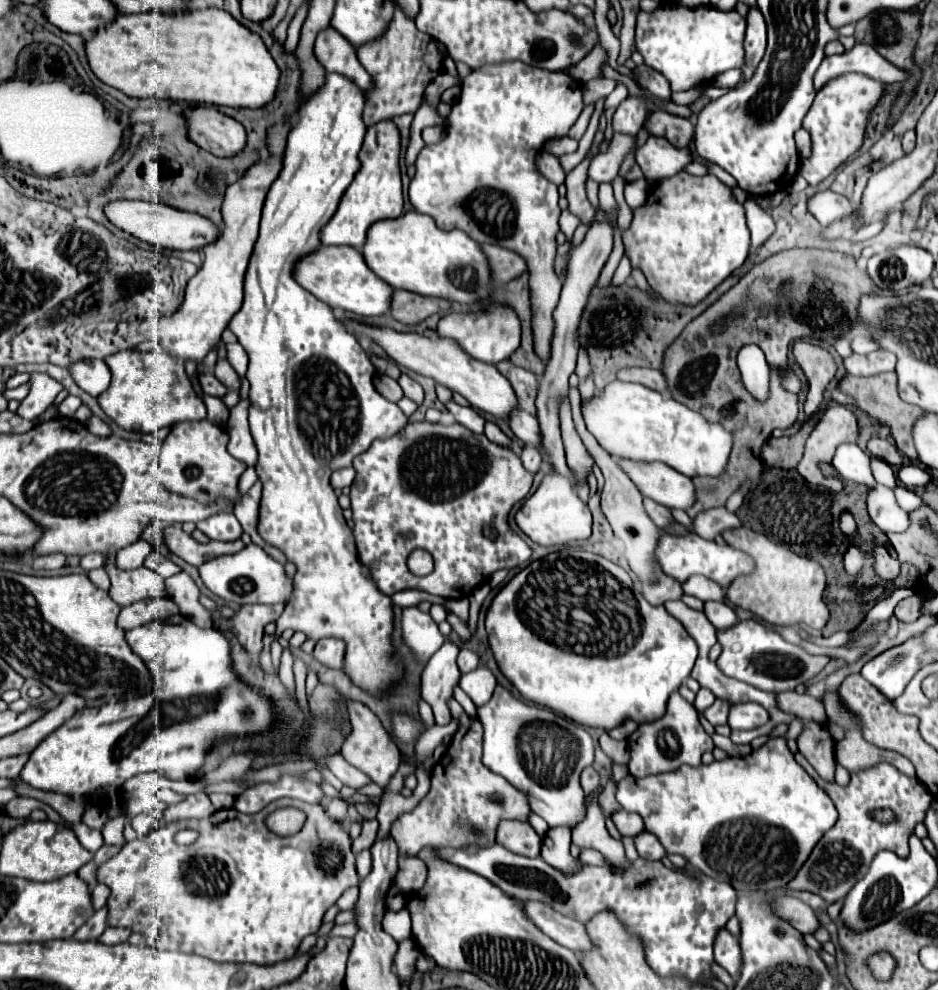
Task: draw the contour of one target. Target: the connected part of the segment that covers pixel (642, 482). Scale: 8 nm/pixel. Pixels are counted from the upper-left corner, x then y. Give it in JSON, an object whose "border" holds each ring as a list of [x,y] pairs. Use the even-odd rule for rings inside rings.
{"border":[[[620,460],[620,466],[636,488],[654,502],[678,510],[694,506],[696,490],[692,480],[674,472],[674,468],[666,468],[666,464],[634,464],[632,460]]]}

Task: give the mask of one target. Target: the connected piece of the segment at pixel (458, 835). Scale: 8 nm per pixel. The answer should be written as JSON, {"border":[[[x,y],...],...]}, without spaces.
{"border":[[[448,700],[448,706],[452,710],[452,716],[460,718],[460,728],[454,734],[450,746],[446,748],[444,756],[436,762],[432,770],[432,788],[430,792],[418,802],[418,806],[410,812],[404,812],[398,816],[398,820],[392,824],[390,834],[394,840],[398,840],[400,856],[416,856],[422,848],[442,848],[442,846],[462,846],[462,844],[494,844],[496,840],[496,826],[498,820],[510,818],[510,820],[528,820],[530,806],[526,804],[526,796],[522,792],[516,792],[516,788],[502,776],[488,770],[480,756],[482,756],[482,726],[478,720],[470,720],[462,706],[456,700]]]}

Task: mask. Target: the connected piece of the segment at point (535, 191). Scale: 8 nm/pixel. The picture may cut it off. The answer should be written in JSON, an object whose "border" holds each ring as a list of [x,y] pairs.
{"border":[[[522,62],[486,64],[472,70],[464,82],[460,98],[452,104],[452,112],[446,120],[446,136],[436,144],[426,144],[416,160],[416,176],[410,182],[410,202],[420,214],[428,214],[442,230],[462,230],[478,244],[498,244],[522,252],[526,264],[530,264],[530,292],[534,308],[534,346],[540,356],[550,358],[550,338],[554,330],[552,312],[558,304],[562,282],[554,272],[556,234],[560,206],[558,186],[546,180],[536,168],[536,154],[544,142],[554,136],[566,136],[576,118],[580,116],[582,88],[564,72],[550,72]]]}

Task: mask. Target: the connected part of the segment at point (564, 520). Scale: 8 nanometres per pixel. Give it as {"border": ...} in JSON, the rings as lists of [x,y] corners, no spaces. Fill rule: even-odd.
{"border":[[[554,468],[548,470],[538,490],[516,512],[516,524],[526,536],[530,536],[536,544],[542,544],[542,546],[566,544],[572,540],[586,540],[592,534],[592,514],[588,506],[578,498],[570,478],[560,476],[558,472],[554,472]]]}

